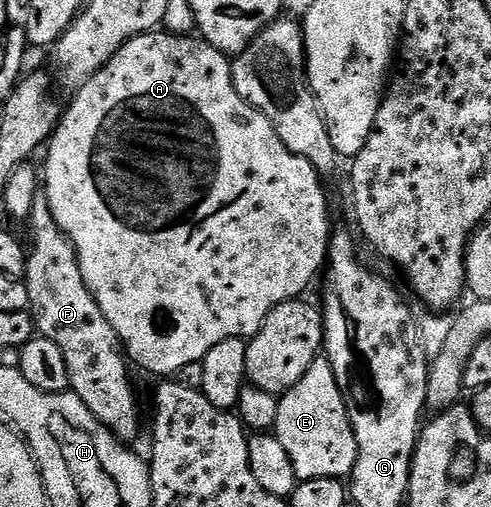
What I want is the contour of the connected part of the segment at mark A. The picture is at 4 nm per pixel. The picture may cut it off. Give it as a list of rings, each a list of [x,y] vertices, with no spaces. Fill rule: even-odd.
[[[165,31],[141,33],[140,36],[133,37],[131,41],[124,43],[124,47],[120,47],[120,51],[116,51],[114,58],[96,76],[88,79],[88,83],[84,83],[82,88],[73,94],[73,97],[74,102],[70,106],[68,104],[65,106],[58,126],[54,128],[54,132],[48,142],[48,148],[45,150],[45,153],[47,153],[46,190],[44,190],[44,196],[48,207],[52,211],[52,219],[64,231],[66,238],[74,244],[74,250],[80,263],[80,275],[84,275],[84,283],[88,287],[88,291],[92,291],[92,295],[96,299],[100,311],[104,311],[104,319],[108,319],[108,323],[112,323],[112,327],[116,331],[119,341],[122,343],[127,358],[135,366],[138,364],[140,368],[147,369],[150,373],[177,375],[184,367],[201,363],[208,355],[208,351],[212,351],[212,347],[216,347],[216,343],[224,343],[224,339],[236,339],[237,337],[249,339],[254,337],[260,331],[264,319],[274,308],[284,304],[285,301],[293,301],[301,298],[305,294],[302,292],[313,283],[314,276],[321,269],[323,272],[324,266],[328,261],[330,234],[332,232],[332,224],[330,225],[330,205],[326,202],[325,191],[322,190],[322,185],[324,185],[323,178],[318,176],[316,167],[312,167],[312,163],[308,163],[308,159],[304,159],[300,155],[292,155],[292,151],[288,151],[288,147],[284,147],[280,135],[276,135],[276,131],[269,119],[260,111],[253,109],[239,95],[234,86],[232,61],[227,54],[222,53],[216,47],[212,47],[198,35],[179,35]]]

